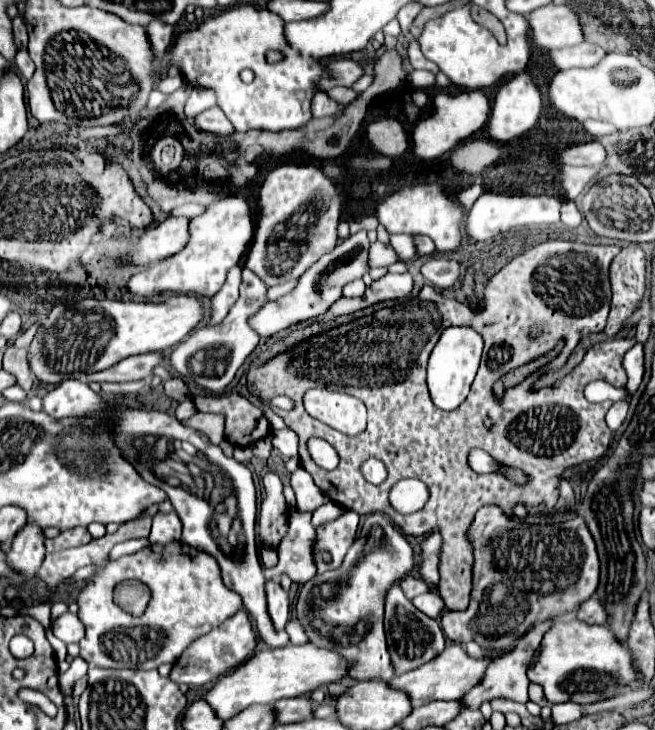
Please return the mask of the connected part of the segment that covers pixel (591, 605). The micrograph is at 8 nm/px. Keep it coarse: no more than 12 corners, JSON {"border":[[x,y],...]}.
{"border":[[596,598],[582,602],[576,618],[588,624],[608,624],[608,614]]}

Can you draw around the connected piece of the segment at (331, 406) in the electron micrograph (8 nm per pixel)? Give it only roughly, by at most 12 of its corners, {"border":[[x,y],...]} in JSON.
{"border":[[332,386],[310,388],[304,408],[346,436],[366,430],[366,406]]}

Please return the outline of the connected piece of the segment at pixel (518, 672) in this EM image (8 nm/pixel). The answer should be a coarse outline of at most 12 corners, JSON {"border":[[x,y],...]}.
{"border":[[552,622],[530,628],[494,658],[484,680],[460,700],[478,710],[492,698],[526,704],[534,650]]}

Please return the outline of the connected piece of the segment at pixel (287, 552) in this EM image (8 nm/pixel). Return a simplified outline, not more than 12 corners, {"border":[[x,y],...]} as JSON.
{"border":[[290,512],[278,544],[280,562],[266,580],[288,574],[296,584],[316,576],[310,512]]}

